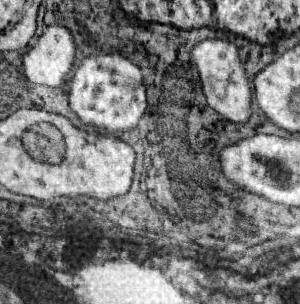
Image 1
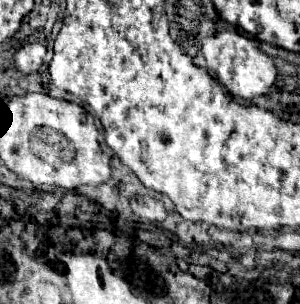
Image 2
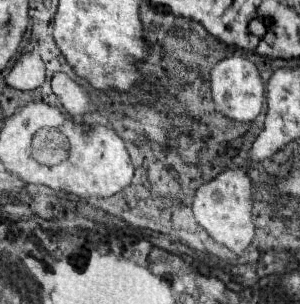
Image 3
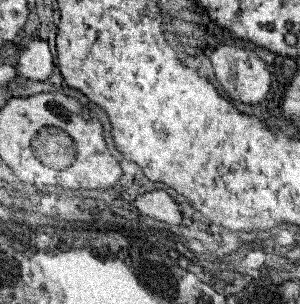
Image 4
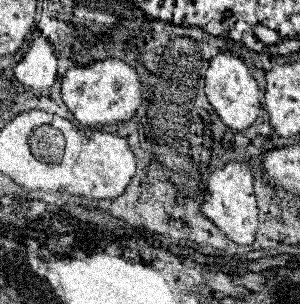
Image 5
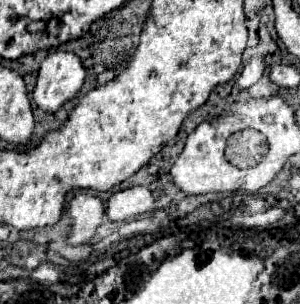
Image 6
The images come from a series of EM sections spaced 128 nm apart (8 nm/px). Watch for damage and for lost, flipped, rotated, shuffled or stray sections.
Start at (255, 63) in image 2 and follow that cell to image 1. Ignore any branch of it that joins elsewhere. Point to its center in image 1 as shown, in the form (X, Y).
(227, 89)

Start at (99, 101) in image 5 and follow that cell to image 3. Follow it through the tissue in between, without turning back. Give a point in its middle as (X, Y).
(76, 100)

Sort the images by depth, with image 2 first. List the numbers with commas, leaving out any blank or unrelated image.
2, 4, 6, 3, 5, 1

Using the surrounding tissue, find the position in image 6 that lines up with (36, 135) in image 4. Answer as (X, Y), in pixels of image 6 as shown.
(263, 135)

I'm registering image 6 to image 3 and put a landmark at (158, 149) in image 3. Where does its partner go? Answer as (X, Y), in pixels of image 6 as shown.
(141, 149)

